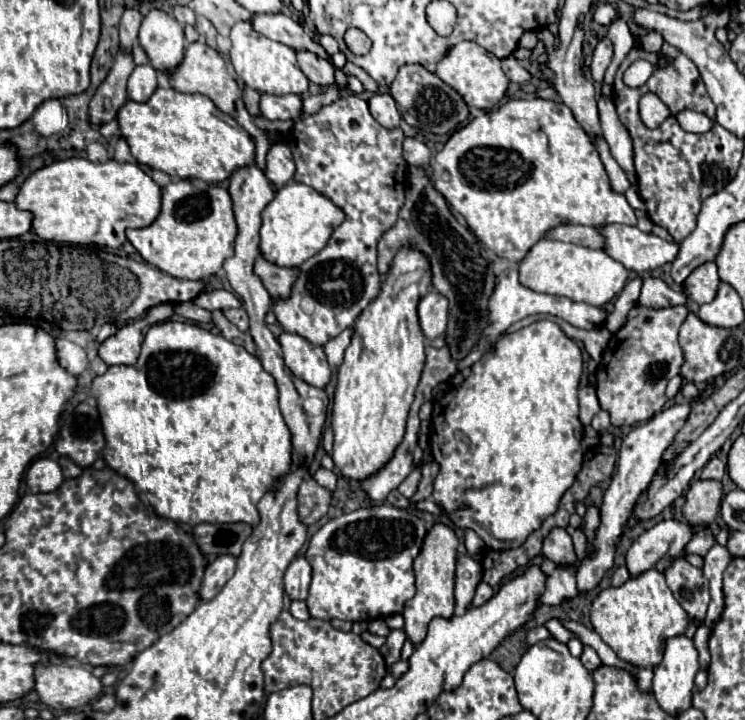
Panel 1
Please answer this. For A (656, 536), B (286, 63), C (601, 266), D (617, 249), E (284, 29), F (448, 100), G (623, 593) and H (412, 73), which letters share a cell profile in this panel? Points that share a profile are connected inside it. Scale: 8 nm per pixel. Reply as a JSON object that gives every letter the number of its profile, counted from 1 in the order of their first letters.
{"A":1,"B":2,"C":3,"D":4,"E":5,"F":6,"G":7,"H":6}

